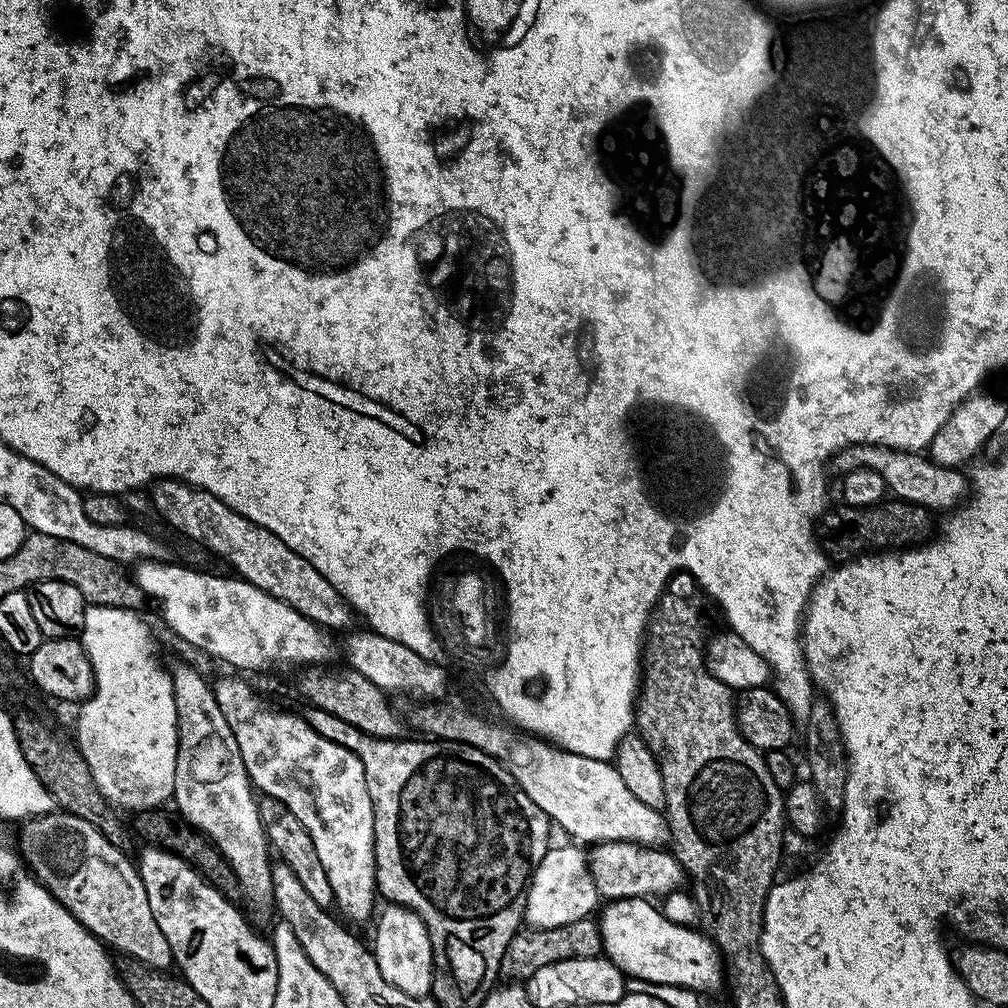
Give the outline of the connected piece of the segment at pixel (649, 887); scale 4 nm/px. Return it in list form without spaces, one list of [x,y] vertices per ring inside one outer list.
[[[606,842],[597,844],[587,853],[588,869],[596,883],[596,889],[605,901],[626,898],[663,898],[677,891],[685,883],[686,873],[671,851],[645,848],[630,842]]]

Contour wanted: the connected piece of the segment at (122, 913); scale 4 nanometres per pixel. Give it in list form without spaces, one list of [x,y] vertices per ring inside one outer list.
[[[63,810],[49,812],[46,816],[34,816],[23,821],[20,832],[20,844],[18,840],[18,848],[22,853],[23,859],[29,869],[34,873],[40,883],[47,886],[53,898],[60,903],[66,910],[70,910],[70,914],[74,914],[74,918],[78,918],[78,922],[82,922],[82,926],[86,926],[86,930],[90,930],[100,940],[101,944],[107,946],[109,949],[118,951],[123,957],[129,960],[137,960],[142,962],[148,968],[158,968],[161,970],[168,970],[173,967],[174,961],[172,959],[172,951],[170,950],[170,942],[166,942],[166,934],[162,934],[162,930],[158,930],[158,922],[154,922],[154,914],[150,914],[150,902],[146,902],[146,890],[142,886],[142,878],[138,871],[137,865],[132,864],[123,856],[121,849],[117,845],[111,844],[97,828],[90,822],[86,822],[82,818],[78,818],[74,814]]]

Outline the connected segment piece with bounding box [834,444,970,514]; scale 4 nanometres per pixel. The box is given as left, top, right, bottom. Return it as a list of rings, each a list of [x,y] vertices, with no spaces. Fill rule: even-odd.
[[[851,444],[834,457],[834,468],[835,464],[837,473],[840,474],[852,472],[856,468],[878,470],[895,499],[906,500],[909,504],[920,504],[936,514],[944,514],[961,507],[970,492],[969,477],[961,469],[943,468],[927,455],[899,452],[896,448],[884,448],[881,444]]]

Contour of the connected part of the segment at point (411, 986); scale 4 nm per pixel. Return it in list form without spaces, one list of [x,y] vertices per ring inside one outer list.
[[[388,904],[385,909],[385,912],[381,911],[374,920],[374,925],[376,924],[374,955],[378,962],[378,970],[382,970],[382,978],[386,978],[390,986],[398,986],[402,994],[427,997],[432,990],[430,934],[417,912],[411,912],[400,904]]]

